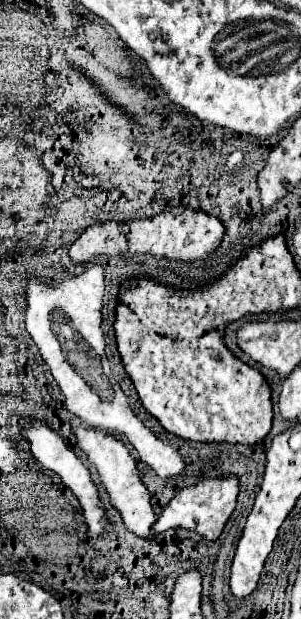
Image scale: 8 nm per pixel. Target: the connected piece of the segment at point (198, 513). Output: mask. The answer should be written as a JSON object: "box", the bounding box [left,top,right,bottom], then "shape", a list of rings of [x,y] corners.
{"box":[152,475,240,541],"shape":[[[234,475],[210,477],[210,479],[204,479],[196,485],[192,485],[192,487],[186,487],[166,505],[166,509],[162,511],[162,515],[154,523],[152,531],[156,535],[160,535],[160,533],[164,533],[166,529],[172,529],[172,527],[184,527],[184,529],[192,529],[192,531],[200,533],[208,541],[216,541],[220,537],[226,521],[230,519],[234,507],[236,507],[238,489],[240,489],[240,481]]]}

